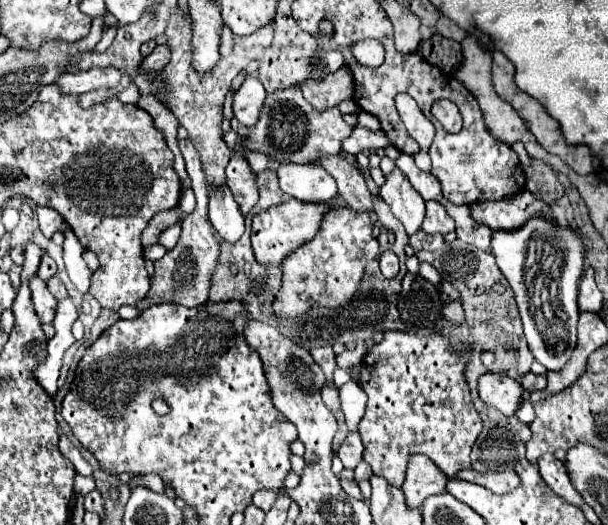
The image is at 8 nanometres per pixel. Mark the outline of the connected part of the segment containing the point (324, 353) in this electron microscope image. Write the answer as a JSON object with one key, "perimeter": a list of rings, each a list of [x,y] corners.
{"perimeter":[[[329,346],[313,348],[313,350],[311,350],[311,356],[313,356],[313,360],[323,368],[323,372],[325,372],[329,384],[331,384],[331,382],[333,382],[331,376],[333,376],[333,370],[335,370],[335,352],[333,352],[333,348],[329,348]]]}

